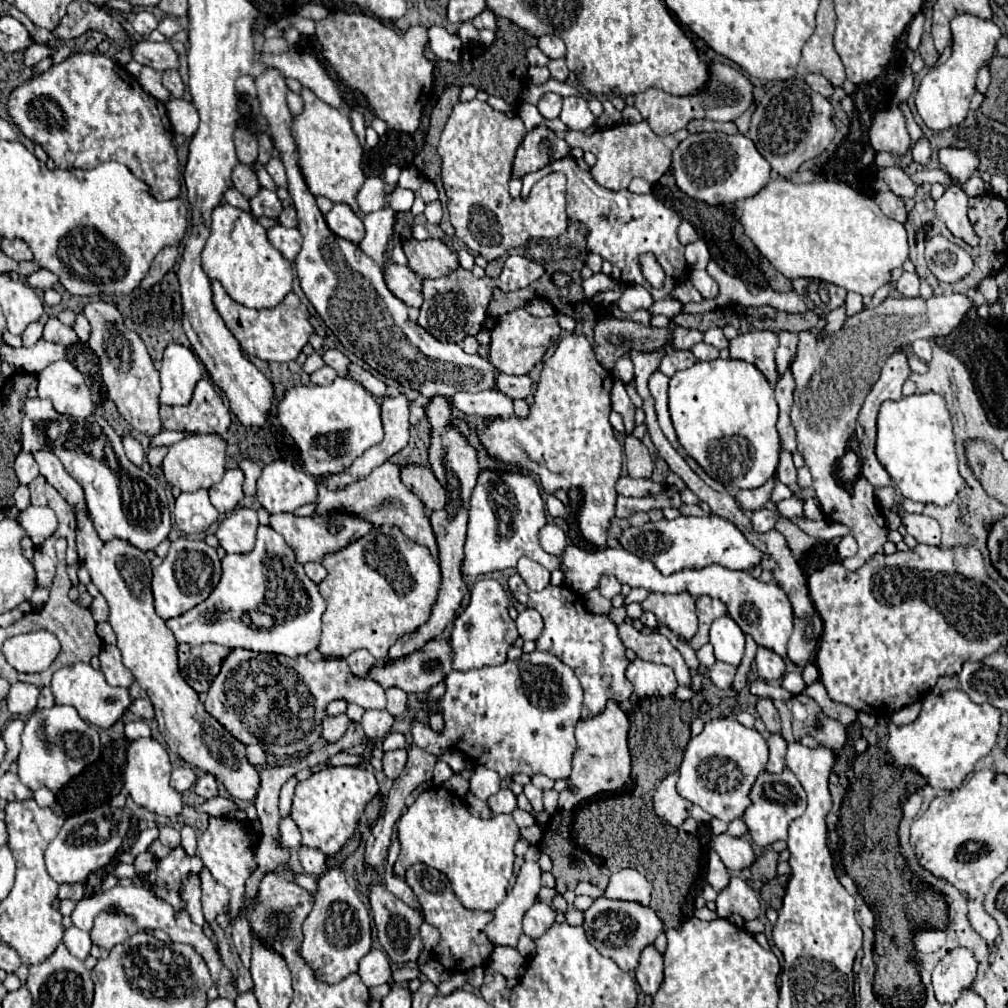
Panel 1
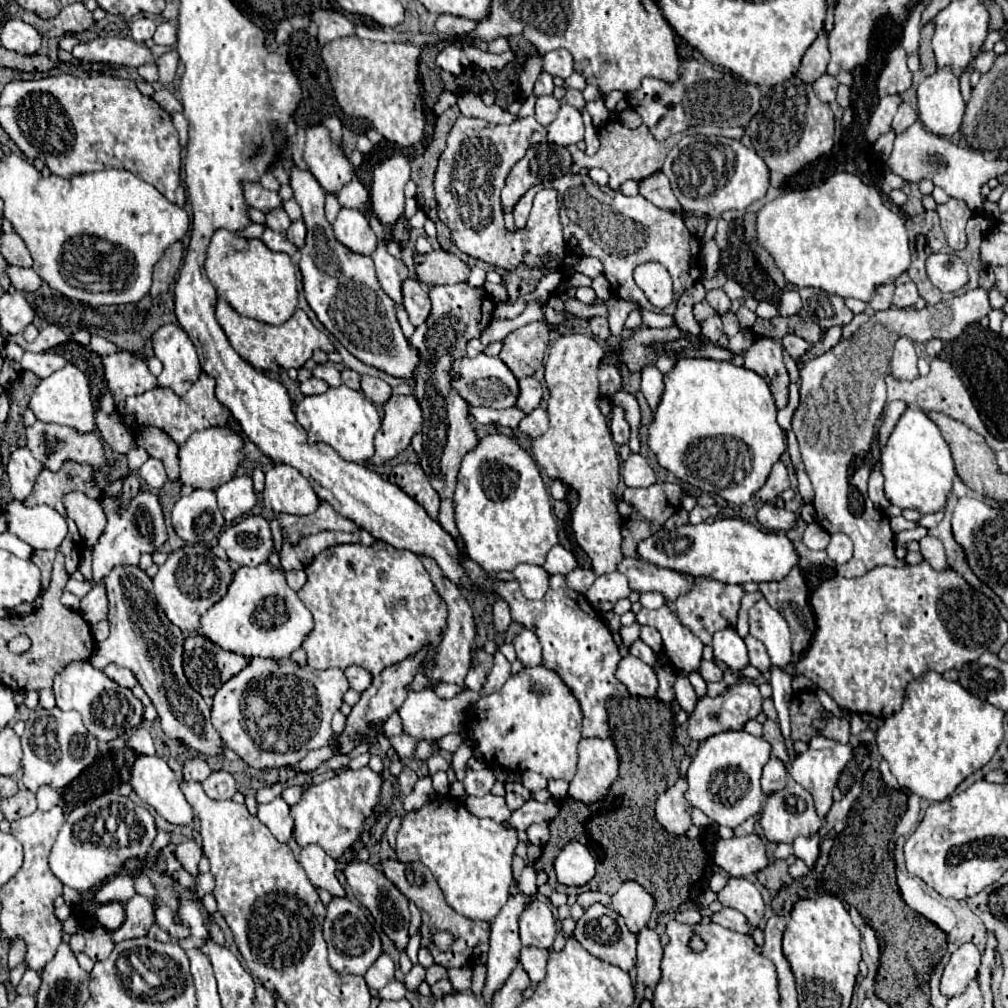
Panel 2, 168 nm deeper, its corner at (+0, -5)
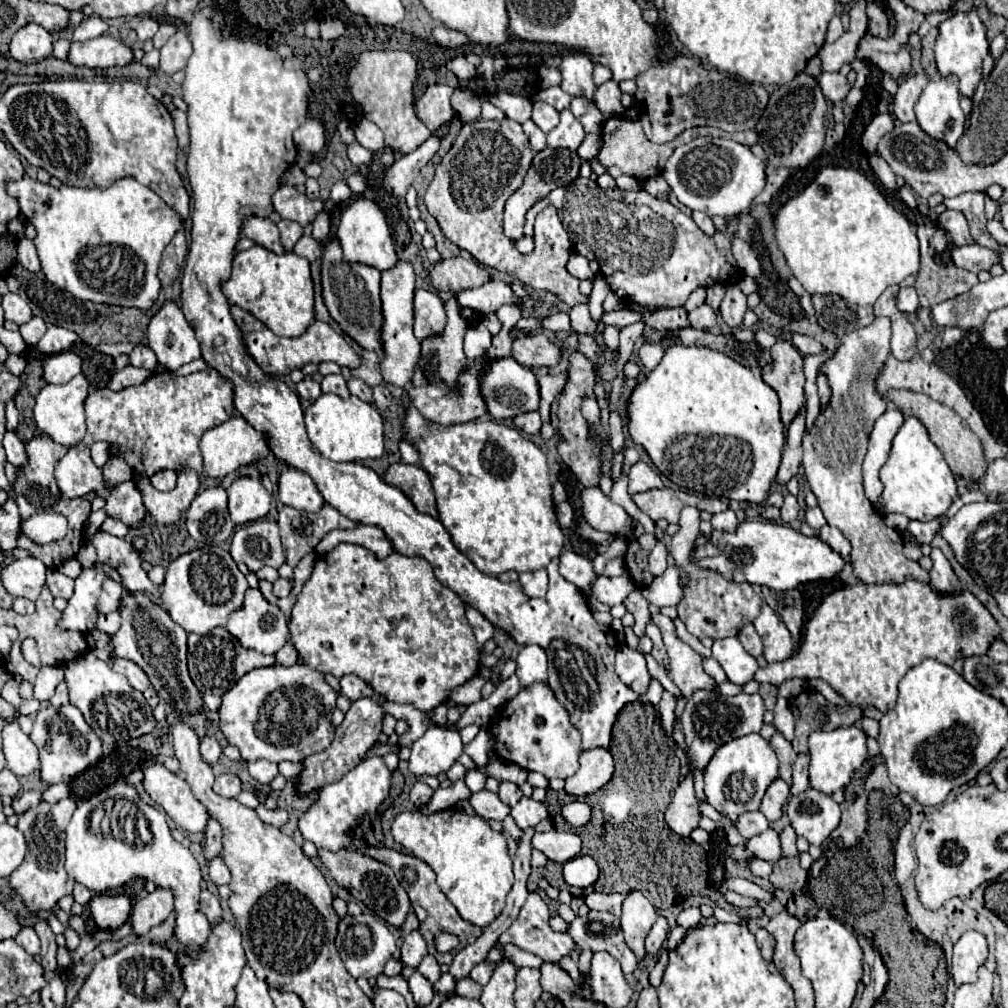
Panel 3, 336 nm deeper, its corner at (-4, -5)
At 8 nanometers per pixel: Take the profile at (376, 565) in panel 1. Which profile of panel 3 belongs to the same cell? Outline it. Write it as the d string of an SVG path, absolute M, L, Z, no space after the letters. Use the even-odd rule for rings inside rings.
M343 542L343 544L337 544L333 550L329 550L327 554L319 556L317 562L315 562L311 578L305 582L305 586L303 586L303 590L301 590L295 606L293 606L289 632L293 636L293 646L305 658L307 666L311 666L319 672L325 672L325 674L333 674L335 678L341 678L345 674L355 674L363 682L367 682L377 694L385 696L387 700L399 702L399 704L413 704L421 712L431 712L439 704L447 702L453 688L471 680L479 670L479 648L477 648L473 630L467 624L465 604L461 602L461 598L457 598L457 594L453 594L453 590L449 590L447 586L441 586L441 582L437 582L437 578L433 574L433 568L429 566L429 562L425 562L425 558L409 558L409 556L399 554L399 552L393 552L391 556L379 560L371 550L367 550L363 546L357 546L357 544Z

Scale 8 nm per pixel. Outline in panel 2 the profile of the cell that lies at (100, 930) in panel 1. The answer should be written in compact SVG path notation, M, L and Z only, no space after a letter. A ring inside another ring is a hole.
M135 894L125 904L125 922L121 924L121 928L111 932L111 940L117 944L123 940L147 936L151 926L153 926L153 906L149 906L149 898Z

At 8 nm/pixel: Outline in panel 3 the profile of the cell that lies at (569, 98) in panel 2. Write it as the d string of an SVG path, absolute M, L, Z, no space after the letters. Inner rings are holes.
M573 98L571 108L573 116L583 124L585 132L601 132L601 126L605 124L605 116L599 112L599 108L591 102L585 102L585 98Z

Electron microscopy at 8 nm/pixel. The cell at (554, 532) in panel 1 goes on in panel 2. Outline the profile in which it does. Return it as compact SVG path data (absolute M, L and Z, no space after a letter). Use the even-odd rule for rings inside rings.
M557 544L549 550L543 568L549 574L567 574L569 570L577 568L577 562L575 562L575 556L569 550L565 550L561 544Z

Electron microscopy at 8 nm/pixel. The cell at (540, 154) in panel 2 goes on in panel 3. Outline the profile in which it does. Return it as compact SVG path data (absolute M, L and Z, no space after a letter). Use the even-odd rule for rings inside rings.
M545 148L545 150L537 152L535 158L533 158L533 164L531 164L527 176L525 176L523 186L515 194L511 194L511 198L505 204L505 236L509 240L513 240L513 242L521 240L523 238L523 226L525 226L525 214L527 214L527 210L533 204L537 204L541 198L545 198L551 190L571 184L579 176L579 166L581 166L581 160L571 150Z

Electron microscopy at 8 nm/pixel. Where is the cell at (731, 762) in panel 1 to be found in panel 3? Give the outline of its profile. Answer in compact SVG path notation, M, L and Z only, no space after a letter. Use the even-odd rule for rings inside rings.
M747 734L723 744L709 766L705 768L705 796L717 812L725 812L729 818L737 820L739 814L749 810L759 810L761 798L769 784L779 778L779 762L773 748L759 734Z

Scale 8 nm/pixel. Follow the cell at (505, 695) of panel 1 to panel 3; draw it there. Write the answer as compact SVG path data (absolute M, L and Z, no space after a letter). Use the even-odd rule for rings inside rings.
M547 684L521 690L509 700L503 720L493 726L495 752L501 760L513 762L529 772L541 772L547 778L567 778L575 774L581 754L581 736L571 726L567 710L557 702Z

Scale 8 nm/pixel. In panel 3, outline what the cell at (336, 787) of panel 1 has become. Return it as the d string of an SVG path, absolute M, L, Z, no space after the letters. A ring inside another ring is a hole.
M383 756L365 758L339 782L327 784L325 788L319 790L317 802L299 820L299 830L303 838L313 842L317 848L325 848L331 852L349 848L351 836L347 832L357 828L365 820L367 814L377 810L377 806L389 796L389 788L391 788L391 772L385 766Z

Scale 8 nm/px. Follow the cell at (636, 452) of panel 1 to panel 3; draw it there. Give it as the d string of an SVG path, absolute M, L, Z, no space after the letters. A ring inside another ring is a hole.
M637 462L635 466L631 466L631 470L629 470L629 494L647 492L651 488L663 488L659 474L653 468L649 468L645 462Z

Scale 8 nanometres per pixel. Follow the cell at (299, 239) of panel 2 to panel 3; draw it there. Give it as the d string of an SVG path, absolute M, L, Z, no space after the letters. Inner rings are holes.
M303 236L297 242L297 246L293 248L293 252L299 254L299 256L303 256L303 258L307 258L309 262L315 262L321 256L321 248L317 246L317 242L311 236Z

